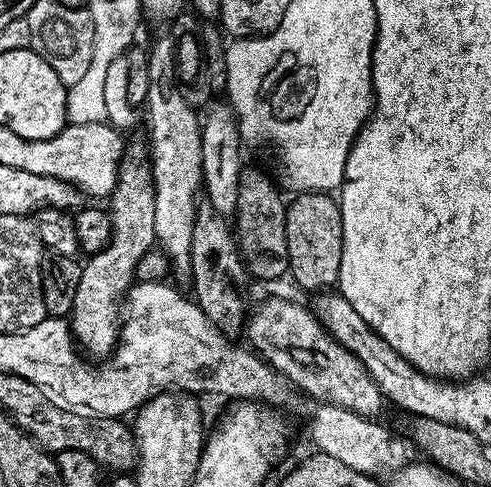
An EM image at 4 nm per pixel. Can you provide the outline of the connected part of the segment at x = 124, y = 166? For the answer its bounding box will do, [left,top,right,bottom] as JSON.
[70,143,158,357]

